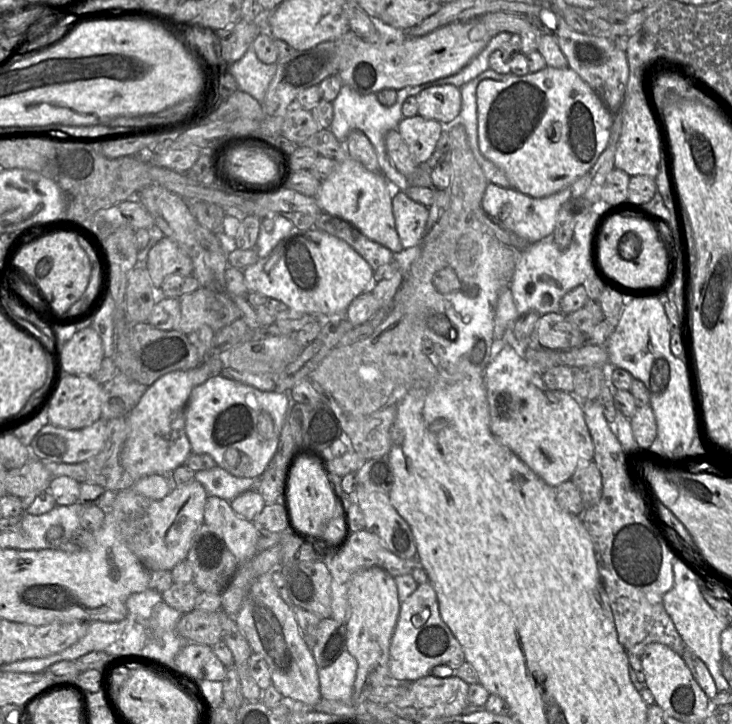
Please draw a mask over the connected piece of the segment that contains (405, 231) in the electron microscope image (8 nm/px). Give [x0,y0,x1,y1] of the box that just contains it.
[392,190,429,247]

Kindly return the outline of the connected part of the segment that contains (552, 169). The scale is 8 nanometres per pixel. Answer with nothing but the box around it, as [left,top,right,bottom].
[477,66,613,198]

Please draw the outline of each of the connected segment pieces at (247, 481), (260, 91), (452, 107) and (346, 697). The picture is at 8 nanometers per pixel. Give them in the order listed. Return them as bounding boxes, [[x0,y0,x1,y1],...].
[[194,465,258,501],[224,45,277,104],[417,84,461,130],[318,651,357,703]]

